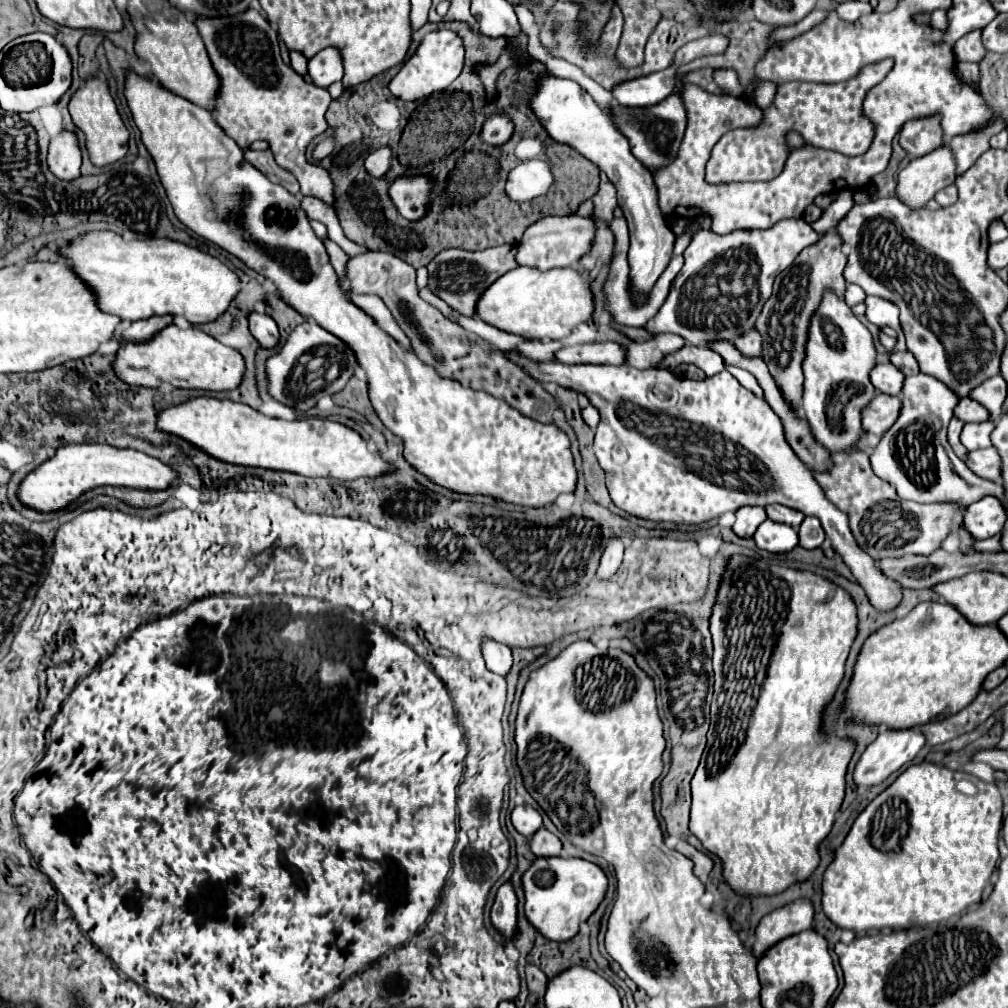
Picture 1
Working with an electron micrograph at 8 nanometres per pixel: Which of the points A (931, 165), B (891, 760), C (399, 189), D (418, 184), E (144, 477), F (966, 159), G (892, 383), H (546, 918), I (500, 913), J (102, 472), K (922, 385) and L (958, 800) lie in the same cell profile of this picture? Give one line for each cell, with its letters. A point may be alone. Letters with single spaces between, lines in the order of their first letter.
A
B
C D
E J
F
G
H
I
K
L

